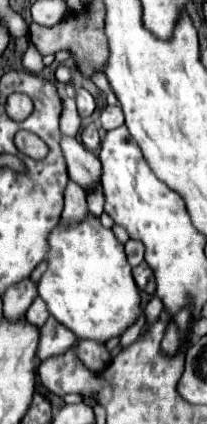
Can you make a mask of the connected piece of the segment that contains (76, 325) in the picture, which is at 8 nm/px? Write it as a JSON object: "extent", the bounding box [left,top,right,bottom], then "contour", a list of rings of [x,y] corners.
{"extent":[39,215,141,341],"contour":[[[87,215],[81,221],[59,223],[47,237],[47,271],[39,279],[39,297],[47,303],[49,315],[71,329],[77,339],[109,341],[123,335],[135,323],[141,309],[139,289],[131,275],[125,249],[111,229],[103,227],[99,217]]]}

